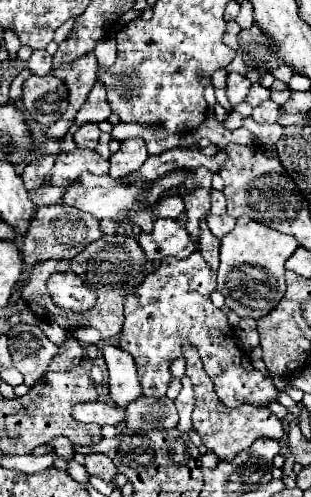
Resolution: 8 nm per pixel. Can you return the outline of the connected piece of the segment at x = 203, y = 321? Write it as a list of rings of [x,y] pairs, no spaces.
[[[192,252],[188,258],[164,258],[160,268],[148,274],[142,286],[124,302],[126,320],[120,332],[120,348],[134,356],[144,396],[160,398],[166,394],[168,382],[172,380],[168,366],[172,360],[182,356],[182,346],[190,344],[198,348],[204,370],[212,378],[218,398],[228,408],[236,408],[244,402],[266,406],[276,400],[278,390],[272,380],[266,380],[250,364],[250,358],[236,346],[226,314],[210,300],[214,290],[216,272],[210,270],[200,252]]]

